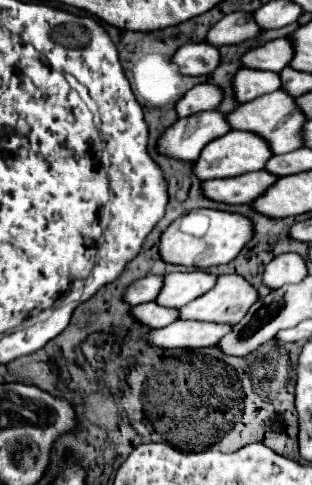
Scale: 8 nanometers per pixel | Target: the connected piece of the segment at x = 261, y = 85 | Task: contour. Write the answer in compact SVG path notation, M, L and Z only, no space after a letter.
M241 68L235 78L235 96L239 102L255 100L267 92L275 92L281 88L279 74L267 72L267 70L253 70L253 68Z

